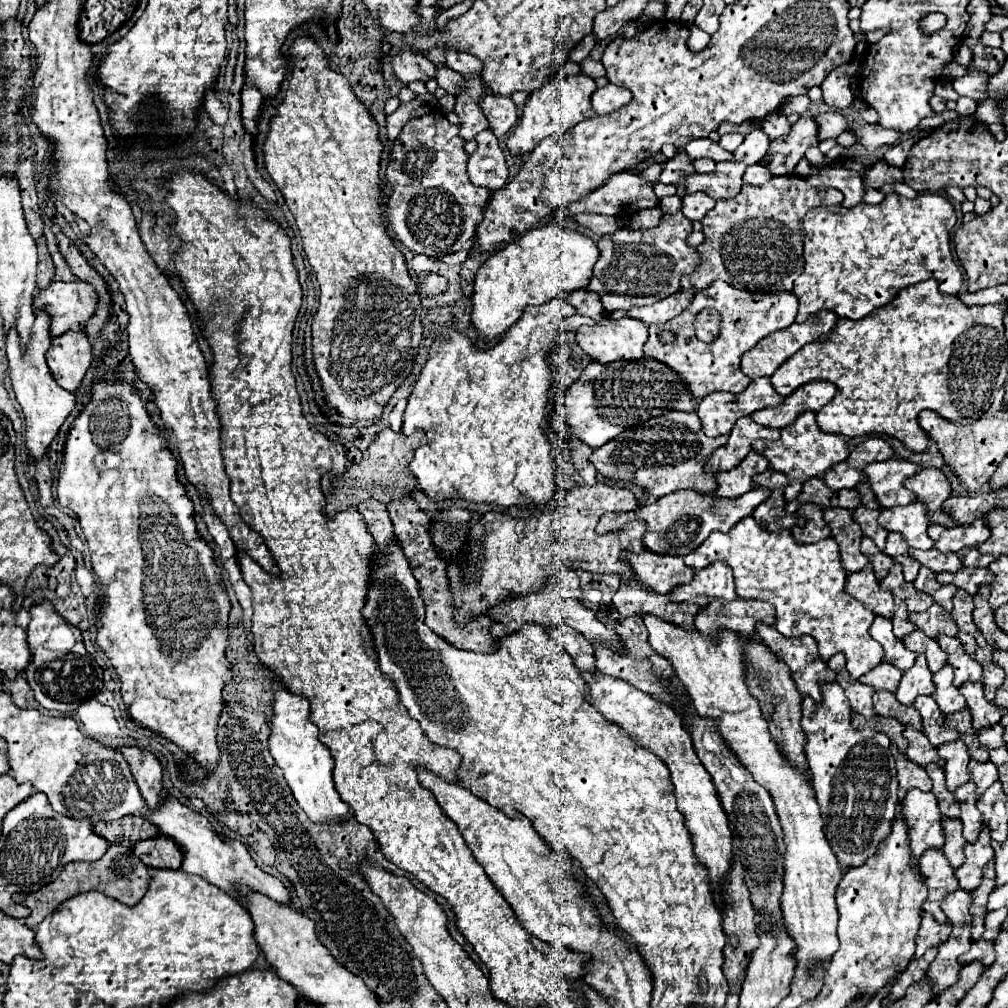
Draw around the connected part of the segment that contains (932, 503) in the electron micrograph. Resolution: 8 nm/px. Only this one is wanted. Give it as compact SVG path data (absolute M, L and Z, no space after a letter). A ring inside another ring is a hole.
M924 468L904 480L904 486L916 494L916 500L926 504L928 516L932 524L940 524L944 528L952 528L954 522L950 516L944 514L942 504L950 496L950 482L948 478L936 468Z

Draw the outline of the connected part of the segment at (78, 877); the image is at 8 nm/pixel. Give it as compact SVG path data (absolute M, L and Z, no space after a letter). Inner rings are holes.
M112 844L108 848L108 852L100 860L96 860L96 862L70 862L52 884L40 888L34 894L14 894L12 900L30 908L30 916L26 918L26 926L36 930L36 926L48 914L52 914L64 900L68 900L68 898L72 898L72 896L76 896L80 892L96 890L96 892L102 892L102 894L126 904L126 906L138 904L144 898L148 882L150 882L150 874L148 872L150 872L148 866L142 864L142 860L134 856L132 848L122 846L122 844Z

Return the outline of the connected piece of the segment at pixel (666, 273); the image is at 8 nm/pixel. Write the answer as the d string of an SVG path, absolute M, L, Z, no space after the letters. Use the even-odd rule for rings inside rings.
M682 212L664 216L660 226L652 230L616 230L610 236L602 236L596 246L600 258L594 264L594 272L588 284L588 292L596 292L604 310L612 318L624 318L630 306L654 304L674 292L678 292L678 280L684 274L692 274L700 256L696 248L686 244L686 236L692 232L692 222Z

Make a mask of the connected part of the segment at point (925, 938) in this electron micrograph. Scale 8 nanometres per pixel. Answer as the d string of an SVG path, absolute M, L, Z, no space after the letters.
M930 914L922 916L922 924L916 936L916 954L914 958L920 958L928 948L940 946L952 932L950 924L938 924Z

